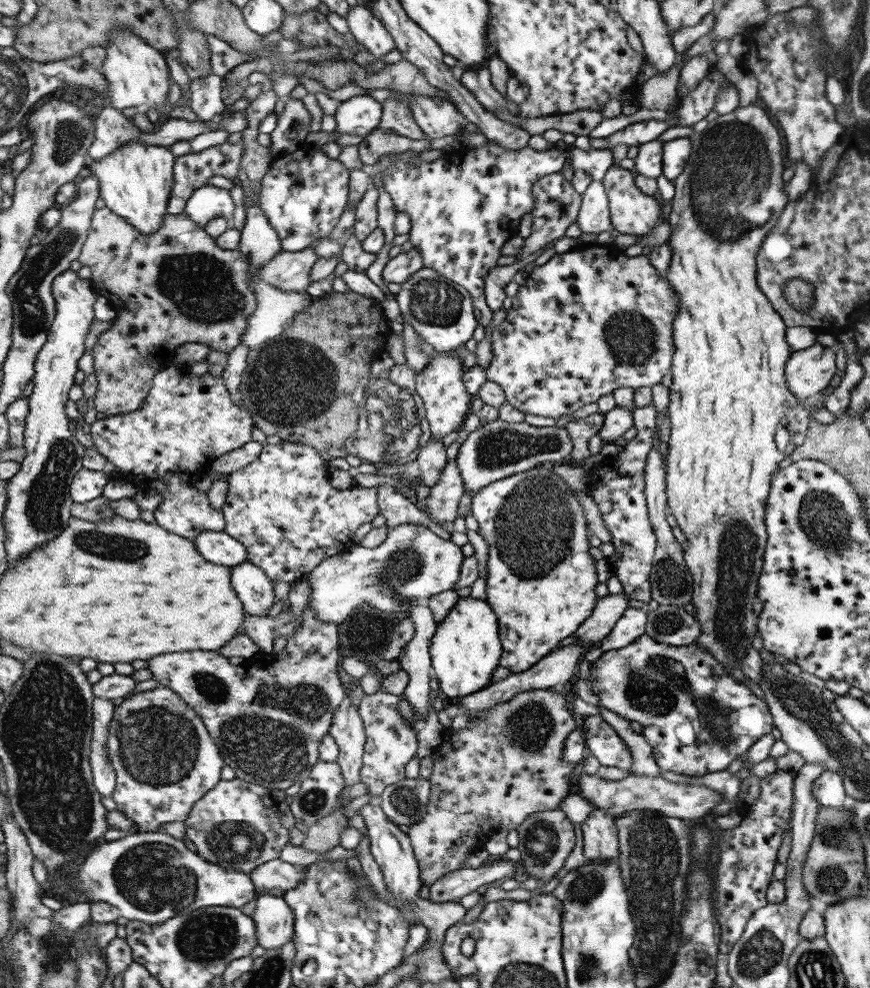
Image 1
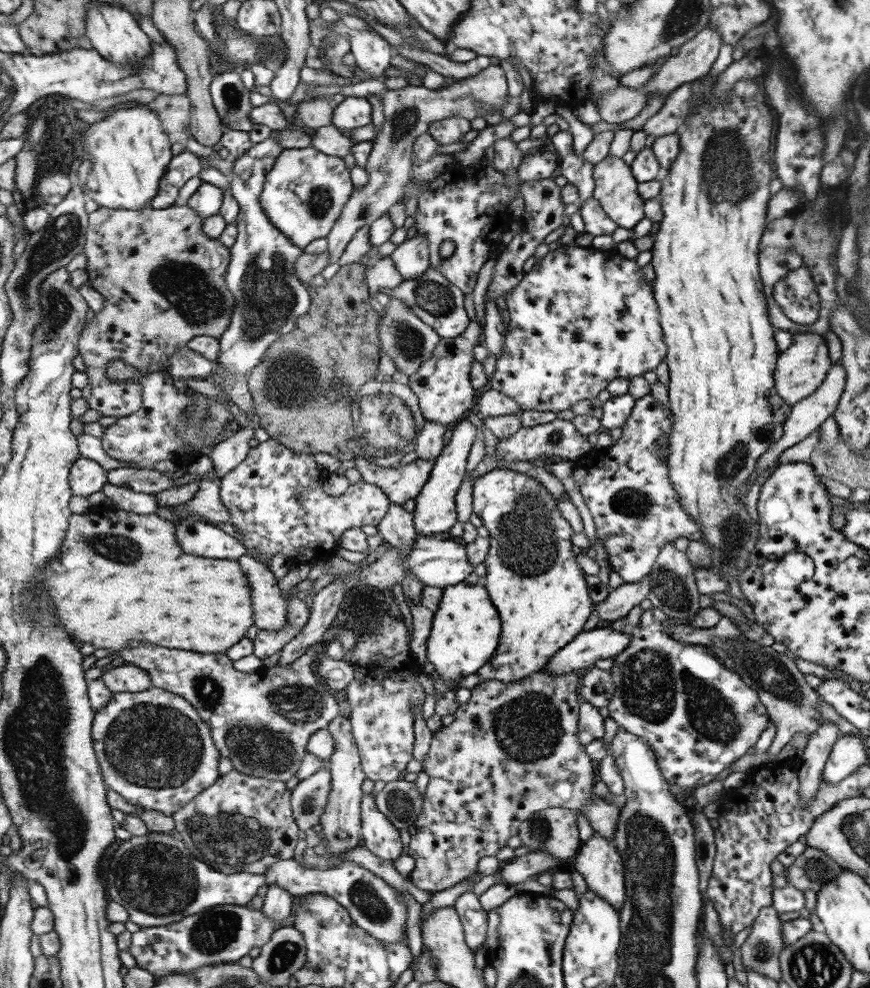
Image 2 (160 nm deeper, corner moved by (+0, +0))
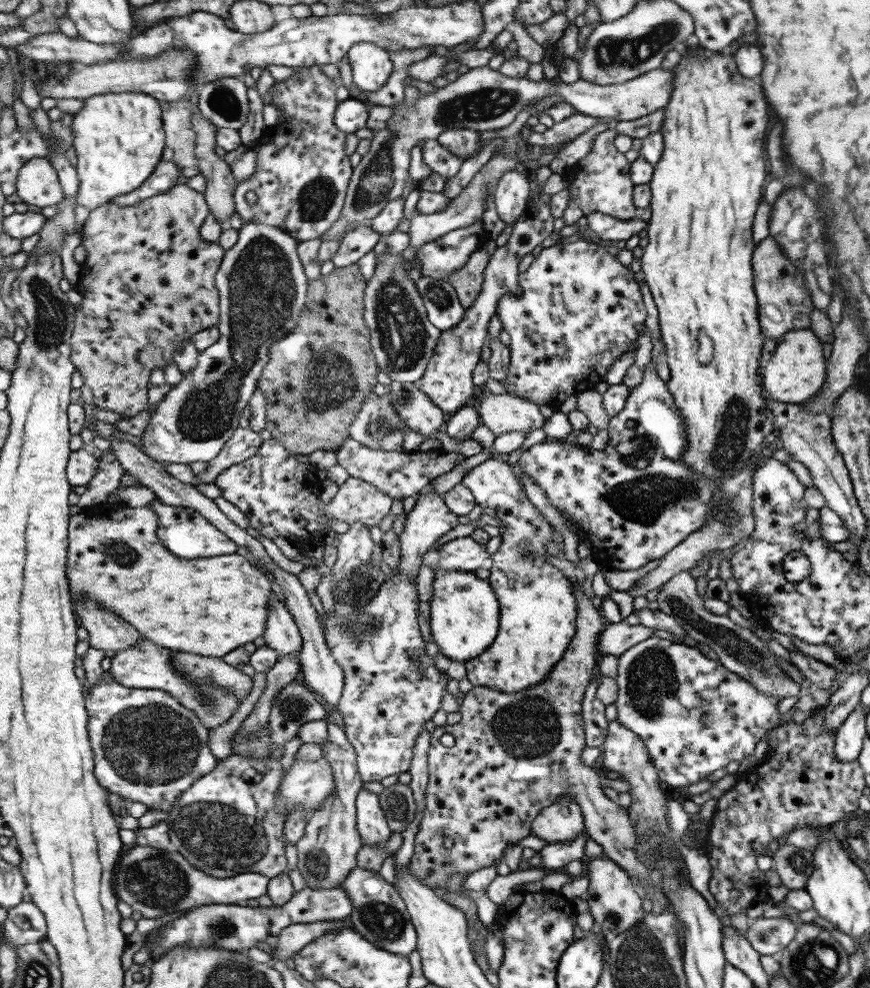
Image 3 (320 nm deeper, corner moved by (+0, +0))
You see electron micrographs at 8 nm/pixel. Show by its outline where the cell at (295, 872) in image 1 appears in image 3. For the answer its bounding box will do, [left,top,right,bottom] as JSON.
[338,867,418,957]

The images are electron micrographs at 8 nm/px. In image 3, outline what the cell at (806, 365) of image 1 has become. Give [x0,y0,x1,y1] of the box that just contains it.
[761,328,826,404]

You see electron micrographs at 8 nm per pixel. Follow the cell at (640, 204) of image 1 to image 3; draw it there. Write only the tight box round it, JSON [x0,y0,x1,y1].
[563,128,640,219]

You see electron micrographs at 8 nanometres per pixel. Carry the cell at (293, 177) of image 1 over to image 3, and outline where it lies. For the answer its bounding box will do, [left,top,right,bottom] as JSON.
[234,66,354,243]

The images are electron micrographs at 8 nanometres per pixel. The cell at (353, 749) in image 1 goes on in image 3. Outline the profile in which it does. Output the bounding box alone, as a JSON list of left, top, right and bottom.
[295,724,364,890]

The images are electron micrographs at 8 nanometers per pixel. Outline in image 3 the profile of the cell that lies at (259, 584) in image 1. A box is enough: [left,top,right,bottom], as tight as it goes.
[265,594,304,656]

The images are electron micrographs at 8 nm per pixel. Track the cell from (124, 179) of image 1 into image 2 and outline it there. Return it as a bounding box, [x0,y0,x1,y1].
[78,105,173,210]

